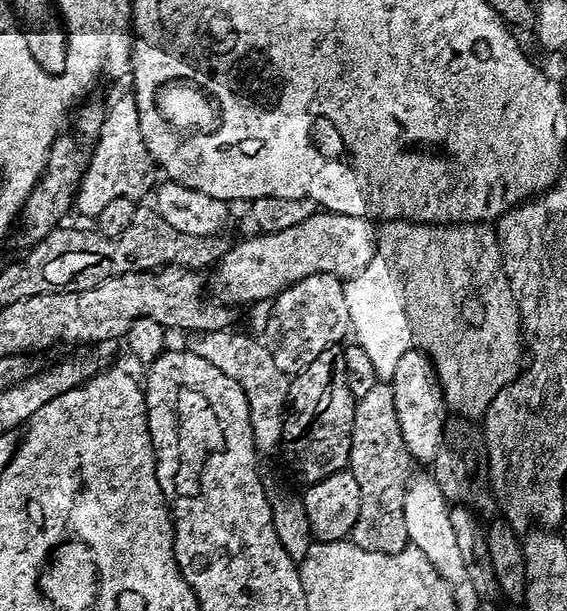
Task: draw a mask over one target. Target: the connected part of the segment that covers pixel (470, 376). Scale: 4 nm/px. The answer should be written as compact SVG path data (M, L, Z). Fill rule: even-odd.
M383 222L376 234L371 257L359 266L356 276L345 284L344 290L346 307L350 307L350 329L355 344L361 345L366 355L370 355L381 382L391 381L394 367L406 351L423 349L440 377L439 387L448 400L449 410L456 414L463 411L464 405L479 405L486 391L516 377L522 361L520 313L506 284L496 229L491 224Z

